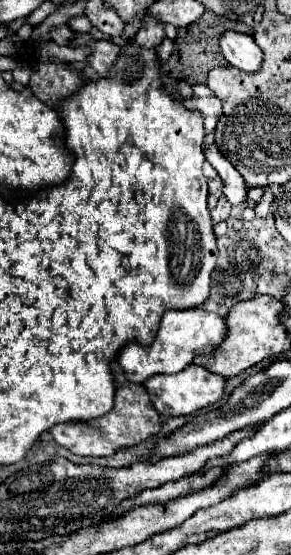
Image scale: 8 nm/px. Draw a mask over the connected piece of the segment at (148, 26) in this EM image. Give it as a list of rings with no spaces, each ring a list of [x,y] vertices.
[[[144,17],[144,25],[138,31],[138,35],[134,37],[134,41],[144,49],[158,47],[162,43],[162,39],[164,39],[164,26],[164,23],[160,23],[153,17]]]

